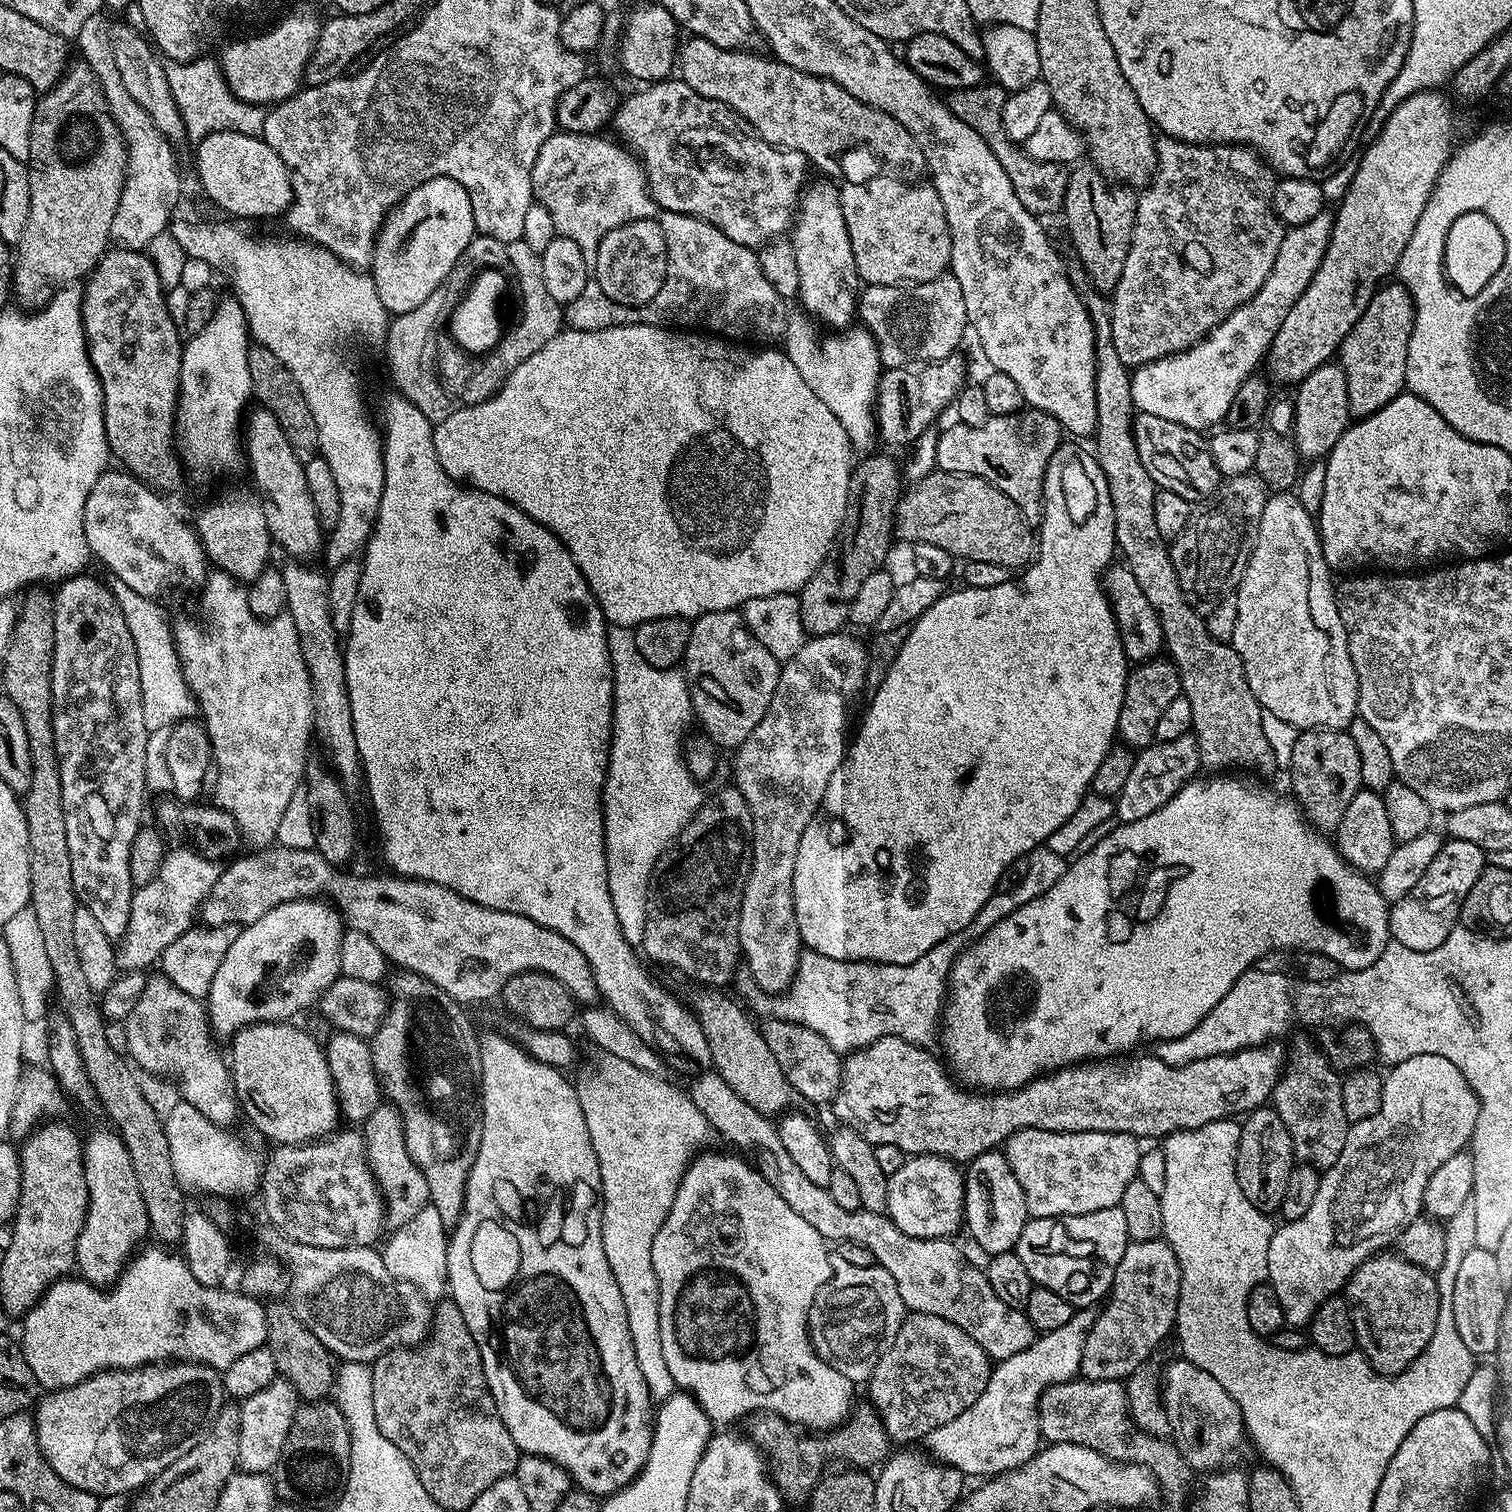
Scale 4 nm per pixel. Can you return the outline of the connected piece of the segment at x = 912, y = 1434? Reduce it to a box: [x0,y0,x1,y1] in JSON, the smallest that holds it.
[866,1312,993,1442]

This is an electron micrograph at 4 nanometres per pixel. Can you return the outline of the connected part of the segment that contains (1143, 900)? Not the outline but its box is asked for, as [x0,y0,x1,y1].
[942,774,1390,1094]

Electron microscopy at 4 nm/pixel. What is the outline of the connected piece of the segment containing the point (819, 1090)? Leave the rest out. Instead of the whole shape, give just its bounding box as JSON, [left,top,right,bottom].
[762,1018,844,1105]

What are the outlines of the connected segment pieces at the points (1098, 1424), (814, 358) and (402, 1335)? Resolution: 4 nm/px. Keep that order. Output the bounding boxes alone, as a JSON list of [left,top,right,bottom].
[[1038,1378,1194,1508],[782,315,882,454],[287,1243,433,1362]]

